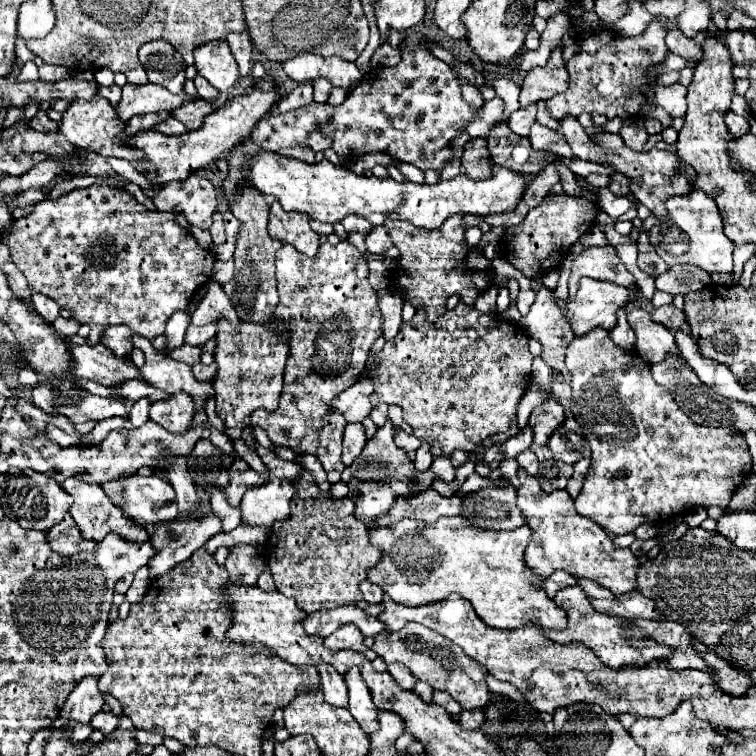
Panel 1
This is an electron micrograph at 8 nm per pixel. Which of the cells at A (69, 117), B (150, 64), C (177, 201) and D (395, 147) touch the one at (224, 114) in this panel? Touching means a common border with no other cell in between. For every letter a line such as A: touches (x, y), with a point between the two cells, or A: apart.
A: touches (136, 148)
B: apart
C: touches (176, 180)
D: touches (258, 122)

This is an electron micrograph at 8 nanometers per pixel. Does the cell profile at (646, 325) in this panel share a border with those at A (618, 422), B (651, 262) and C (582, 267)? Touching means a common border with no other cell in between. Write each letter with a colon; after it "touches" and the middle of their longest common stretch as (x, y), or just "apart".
A: touches (642, 358)
B: apart
C: apart

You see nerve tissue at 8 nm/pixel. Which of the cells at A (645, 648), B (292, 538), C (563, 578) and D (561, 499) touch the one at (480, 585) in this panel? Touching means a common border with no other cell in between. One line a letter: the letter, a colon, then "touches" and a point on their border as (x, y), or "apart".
A: touches (566, 617)
B: touches (377, 550)
C: touches (546, 591)
D: touches (524, 554)

